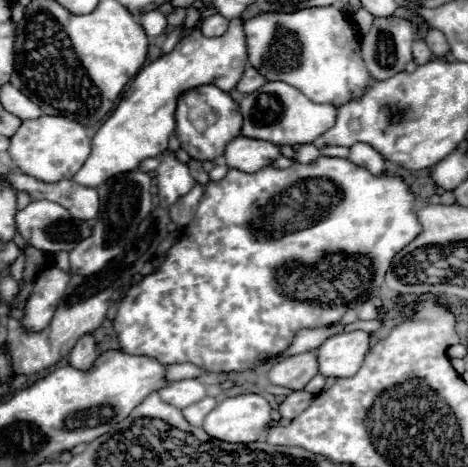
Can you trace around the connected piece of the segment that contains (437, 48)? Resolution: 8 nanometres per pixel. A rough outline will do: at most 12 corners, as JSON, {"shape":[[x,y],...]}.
{"shape":[[430,30],[426,44],[436,58],[448,54],[448,44],[442,32]]}

